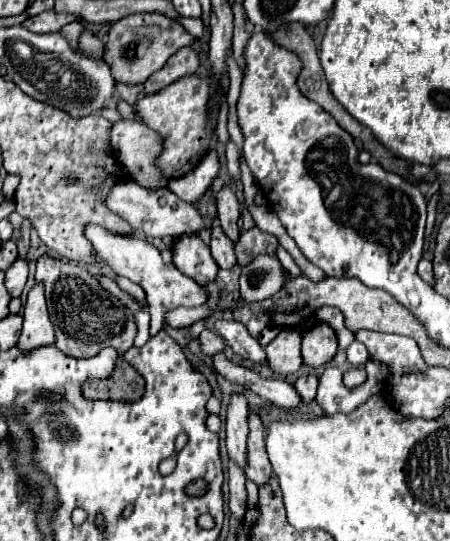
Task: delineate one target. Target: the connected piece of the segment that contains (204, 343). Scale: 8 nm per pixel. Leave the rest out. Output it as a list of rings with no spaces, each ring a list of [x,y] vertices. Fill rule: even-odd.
[[[204,330],[204,332],[200,334],[198,342],[200,342],[200,346],[202,346],[202,352],[208,354],[208,356],[224,350],[224,340],[222,340],[216,332],[212,332],[212,330]]]

